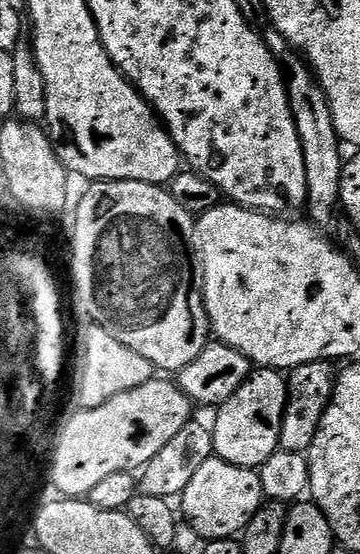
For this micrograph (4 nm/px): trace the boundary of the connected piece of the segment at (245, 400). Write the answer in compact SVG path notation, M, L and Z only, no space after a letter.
M259 368L252 374L225 403L218 405L213 423L213 435L215 438L214 455L218 459L229 462L233 466L258 469L275 452L280 451L279 439L281 438L281 424L287 406L287 380L282 371L273 368Z

